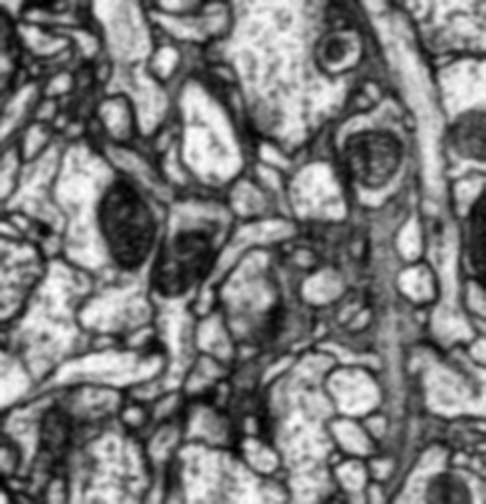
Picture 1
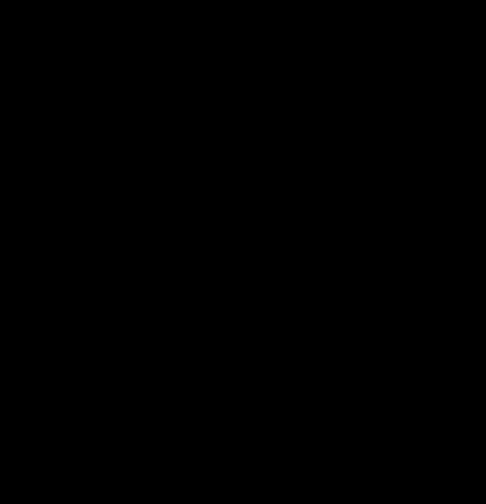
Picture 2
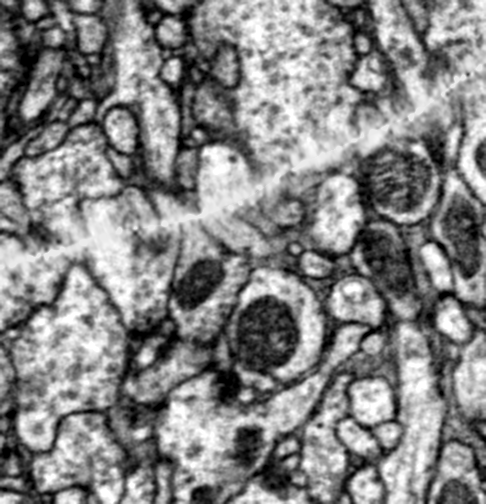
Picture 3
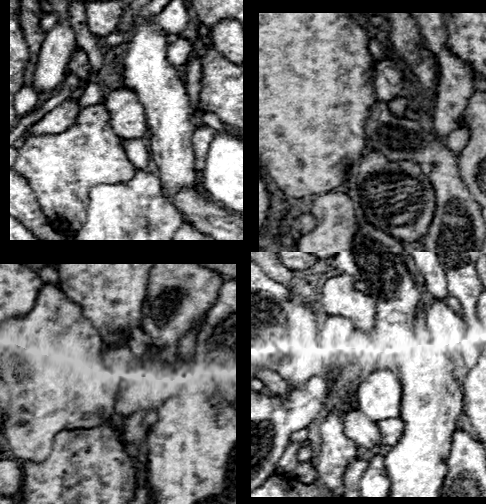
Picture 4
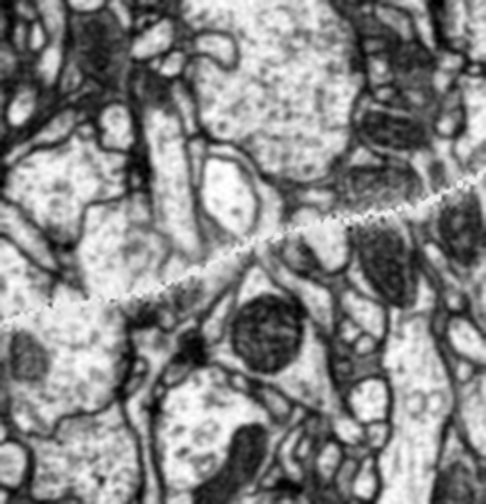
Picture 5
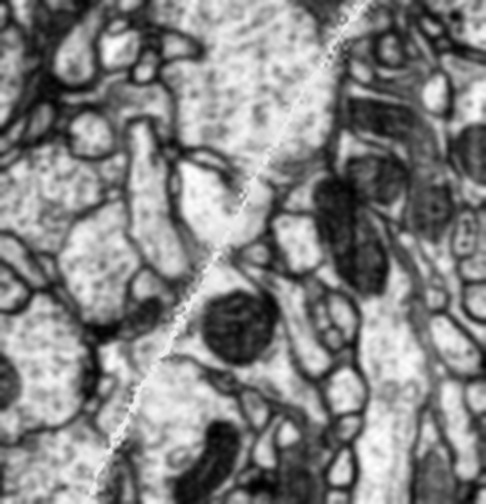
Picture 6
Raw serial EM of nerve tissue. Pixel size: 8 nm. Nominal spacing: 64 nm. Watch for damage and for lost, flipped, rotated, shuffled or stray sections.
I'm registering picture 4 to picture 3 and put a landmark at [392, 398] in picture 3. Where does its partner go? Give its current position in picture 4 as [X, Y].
[401, 395]

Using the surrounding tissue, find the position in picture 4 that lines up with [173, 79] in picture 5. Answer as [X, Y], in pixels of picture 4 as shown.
[180, 63]

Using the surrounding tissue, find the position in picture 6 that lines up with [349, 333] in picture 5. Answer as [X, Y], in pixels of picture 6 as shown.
[322, 326]

